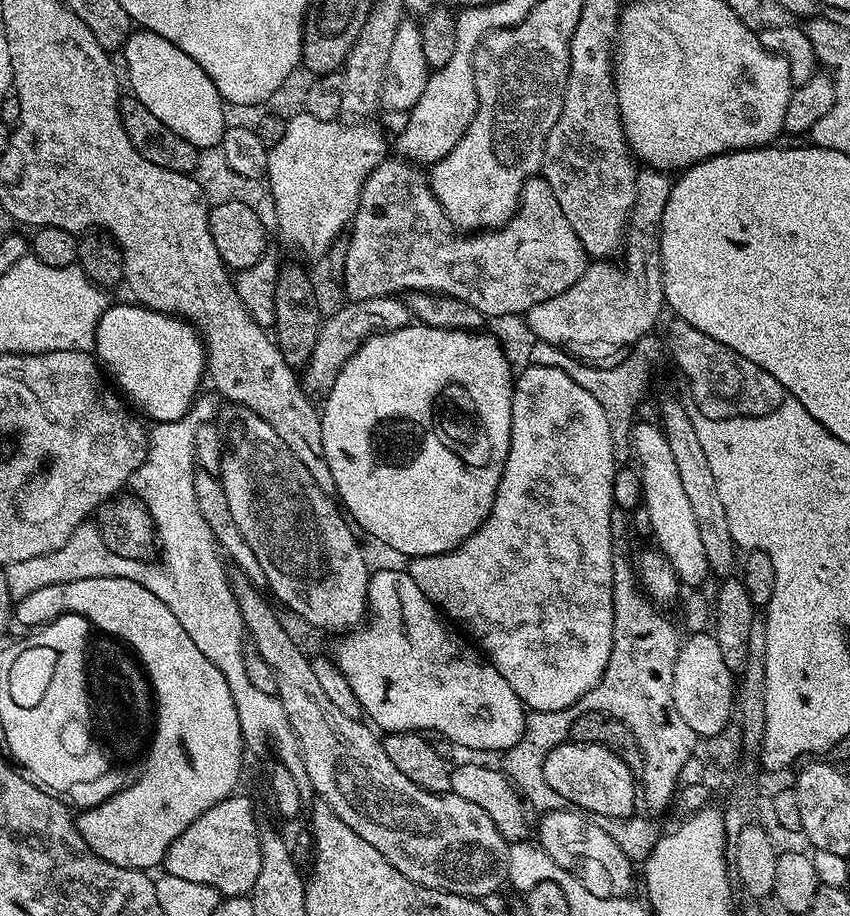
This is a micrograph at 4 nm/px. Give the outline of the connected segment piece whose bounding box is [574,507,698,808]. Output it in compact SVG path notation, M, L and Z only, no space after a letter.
M613 507L610 514L612 535L612 595L617 600L619 629L614 634L610 662L598 686L587 691L574 704L576 717L590 712L602 712L620 720L630 730L640 748L638 778L641 791L654 808L664 808L677 795L681 776L688 758L698 743L696 732L682 719L674 705L674 663L680 653L684 636L659 614L653 601L638 585L633 557L628 557L632 540L628 537L629 513Z

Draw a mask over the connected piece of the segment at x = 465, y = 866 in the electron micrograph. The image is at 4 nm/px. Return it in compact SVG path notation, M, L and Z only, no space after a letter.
M241 574L233 575L231 582L251 647L262 654L278 682L275 695L279 696L300 743L313 793L326 801L350 830L370 842L394 870L415 884L473 898L488 898L484 896L498 891L500 883L503 885L508 879L510 844L498 834L498 826L490 822L490 814L482 806L466 802L466 798L427 792L410 782L390 762L381 737L367 723L348 718L330 702L314 674L309 654L284 629L279 614L272 609L273 601Z

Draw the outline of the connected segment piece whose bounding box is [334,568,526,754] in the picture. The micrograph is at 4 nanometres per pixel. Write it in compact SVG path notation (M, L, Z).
M396 568L373 571L368 582L368 607L371 619L366 626L340 638L344 640L336 644L334 661L357 695L363 715L381 733L437 732L438 735L445 736L450 743L457 744L460 748L469 748L472 752L503 754L508 748L515 746L523 734L526 715L523 702L518 698L518 694L514 694L510 682L506 682L506 678L498 674L495 666L455 627L444 629L445 617L436 605L426 598L426 594L418 590L418 582L414 582L410 573L401 569L399 572Z

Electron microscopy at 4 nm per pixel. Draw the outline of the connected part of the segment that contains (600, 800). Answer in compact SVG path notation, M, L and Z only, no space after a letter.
M565 742L550 750L544 768L546 782L564 801L593 817L608 816L622 820L637 811L637 777L628 761L610 748L604 748L600 744Z

